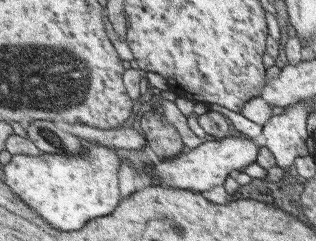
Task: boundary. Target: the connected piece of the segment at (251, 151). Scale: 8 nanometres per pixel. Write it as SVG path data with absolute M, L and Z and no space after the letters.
M244 134L229 136L223 139L215 138L202 143L202 145L181 153L173 159L164 159L154 166L149 164L144 173L158 180L157 185L179 189L194 189L195 192L210 190L213 186L224 186L230 172L241 171L246 166L257 162L262 141L254 140Z

